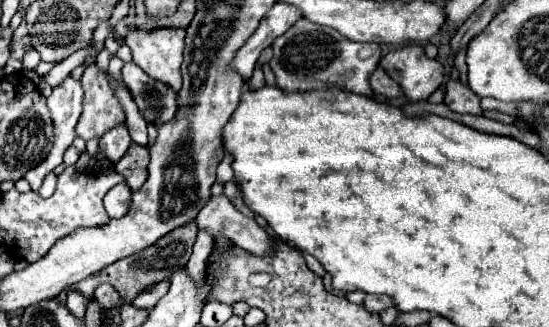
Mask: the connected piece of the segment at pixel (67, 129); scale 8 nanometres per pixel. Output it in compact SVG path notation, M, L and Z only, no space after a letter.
M72 74L62 84L52 88L52 94L48 96L48 108L52 112L56 140L50 156L42 164L38 164L38 168L32 168L24 176L34 192L40 190L44 176L62 164L64 150L72 146L74 140L74 126L82 112L82 86L78 80L72 78Z

